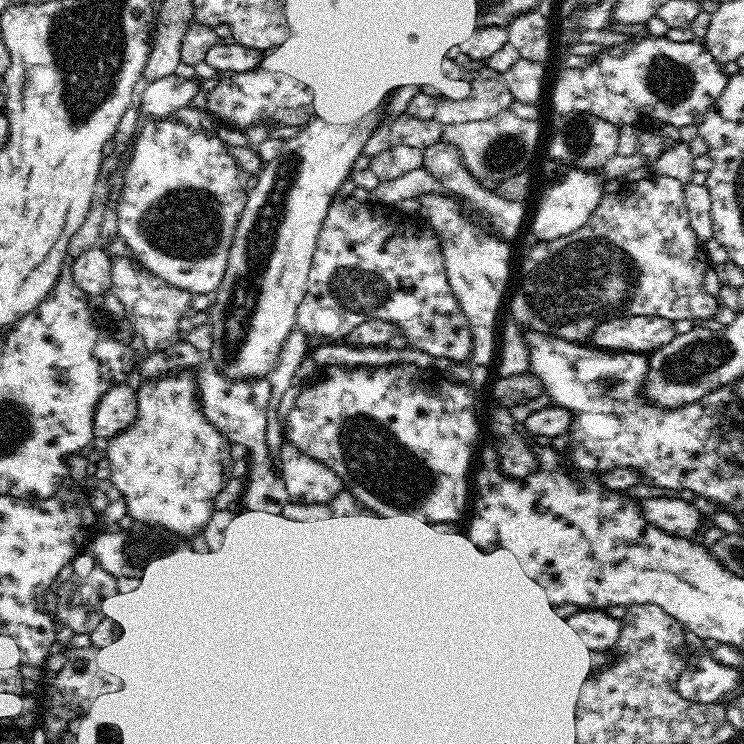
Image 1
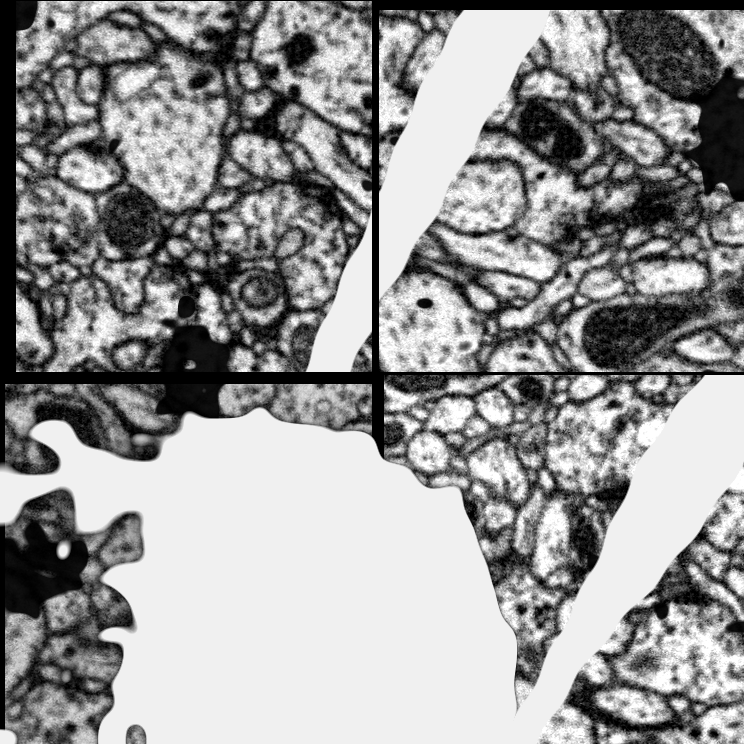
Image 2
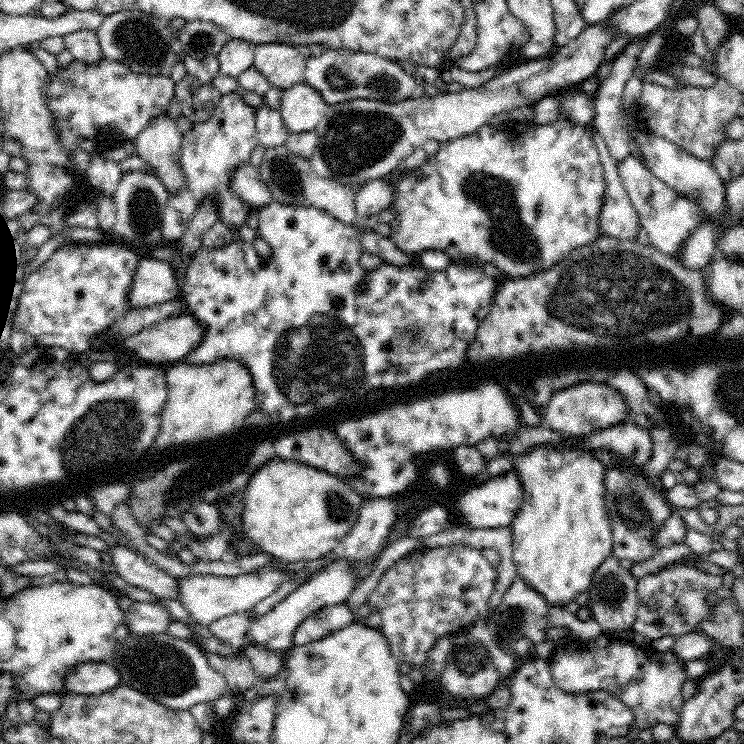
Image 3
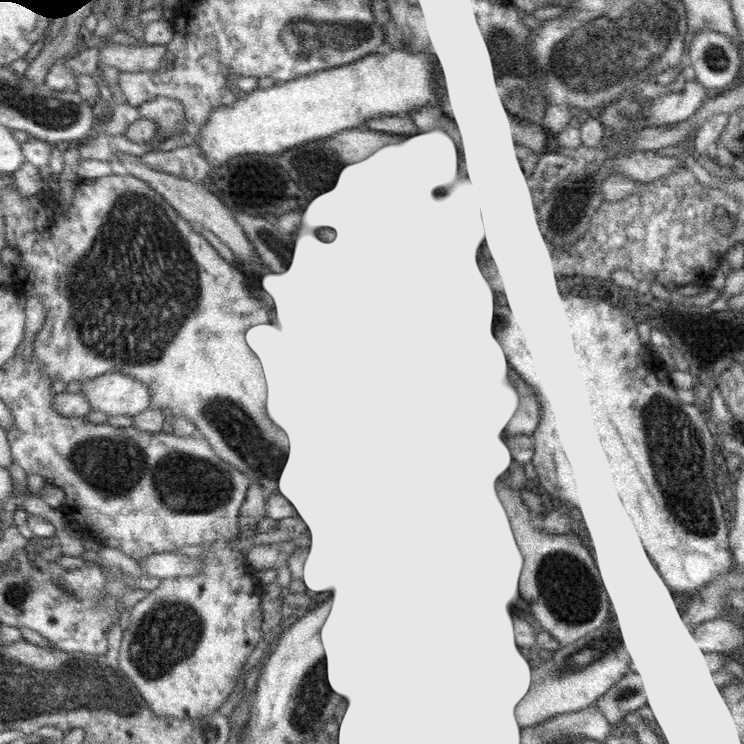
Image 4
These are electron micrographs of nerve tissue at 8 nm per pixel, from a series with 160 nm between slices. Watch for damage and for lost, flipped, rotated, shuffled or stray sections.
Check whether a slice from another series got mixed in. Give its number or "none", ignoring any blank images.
4

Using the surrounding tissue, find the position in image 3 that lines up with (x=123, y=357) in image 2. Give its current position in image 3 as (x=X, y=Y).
(x=621, y=727)

